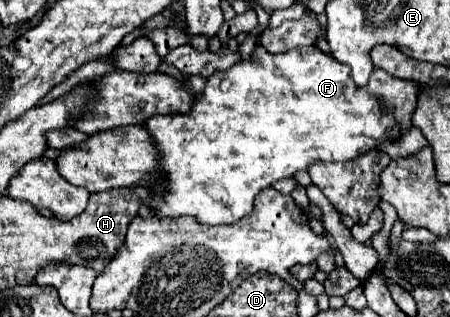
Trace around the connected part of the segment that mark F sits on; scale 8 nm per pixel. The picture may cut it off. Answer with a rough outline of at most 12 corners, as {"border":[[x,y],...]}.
{"border":[[318,47],[214,73],[144,125],[162,217],[236,223],[316,161],[412,127],[420,85],[366,87]]}

